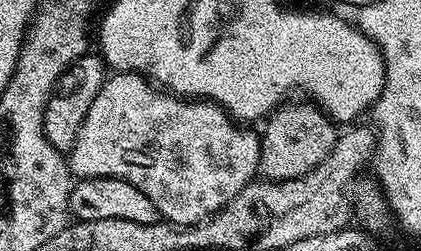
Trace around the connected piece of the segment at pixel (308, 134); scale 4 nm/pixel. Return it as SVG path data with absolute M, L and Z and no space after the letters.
M286 102L274 109L265 121L266 129L261 129L260 139L262 149L260 150L260 158L258 159L258 171L267 180L281 182L284 180L297 180L303 176L307 176L316 166L320 166L325 162L332 150L336 146L340 135L339 129L333 120L313 102L302 102L306 104L290 104L294 102Z

